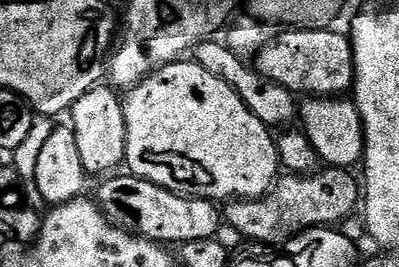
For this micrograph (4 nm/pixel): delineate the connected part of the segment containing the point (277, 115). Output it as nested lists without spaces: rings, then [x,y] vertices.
[[[212,39],[203,41],[200,45],[195,46],[193,60],[201,67],[205,67],[205,71],[211,72],[212,75],[217,75],[217,79],[225,79],[225,83],[229,83],[229,87],[233,87],[233,91],[237,91],[237,95],[241,95],[241,103],[245,103],[245,107],[249,107],[249,111],[253,111],[253,115],[257,115],[257,119],[261,119],[261,123],[265,123],[268,129],[283,131],[288,127],[294,126],[291,124],[296,124],[296,94],[290,93],[285,87],[265,79],[248,62],[247,66],[243,62],[246,60],[222,40]]]

